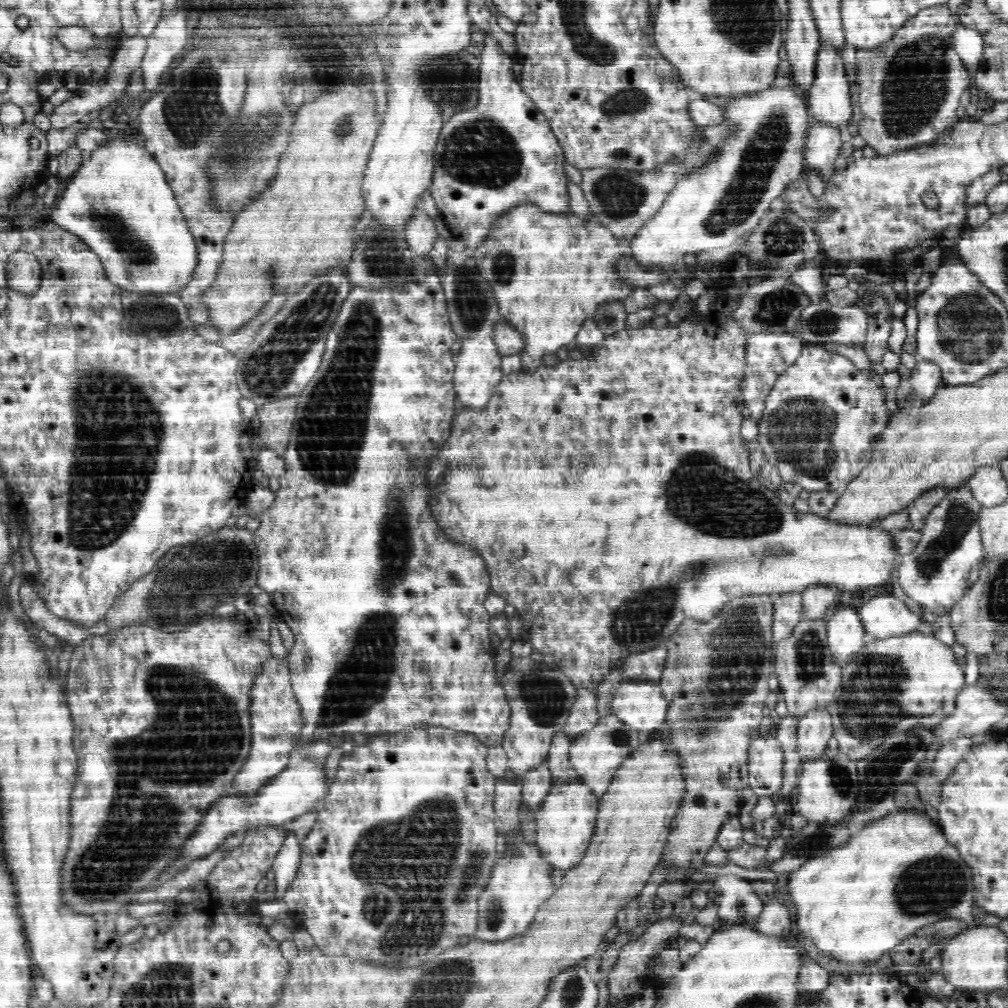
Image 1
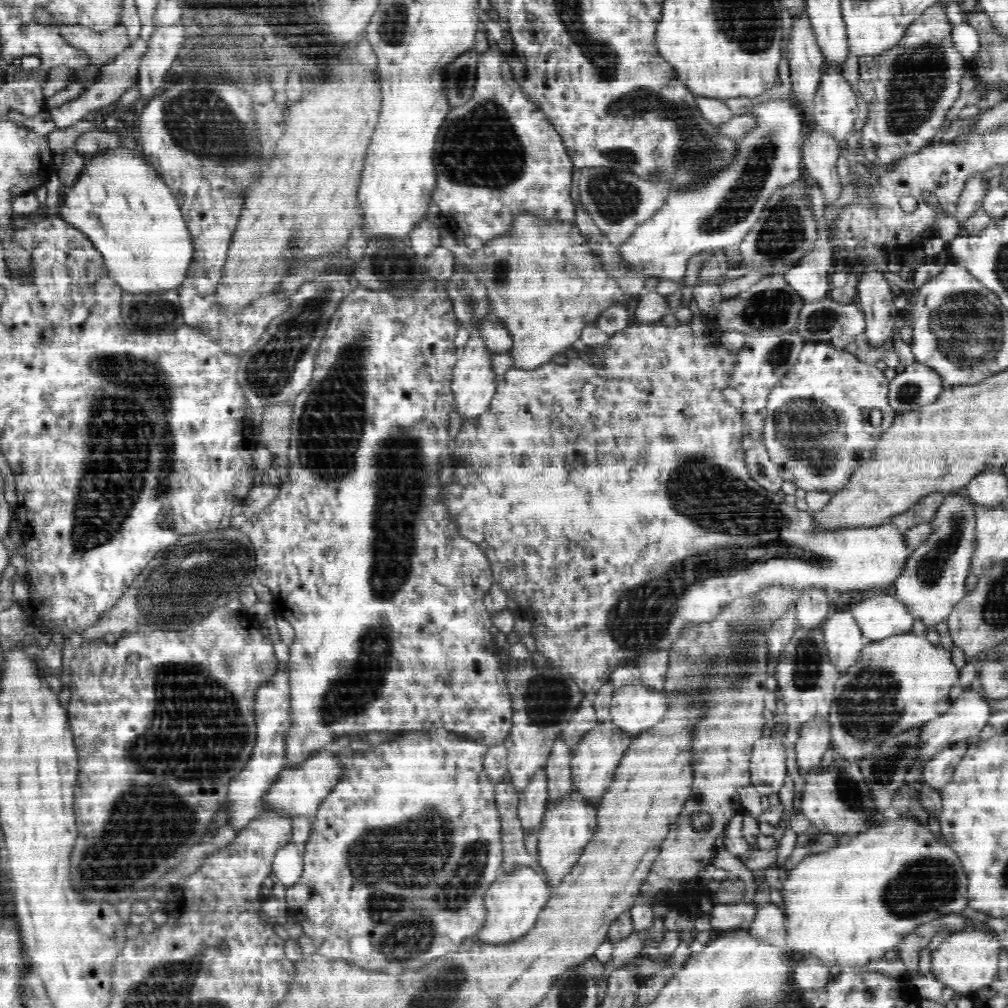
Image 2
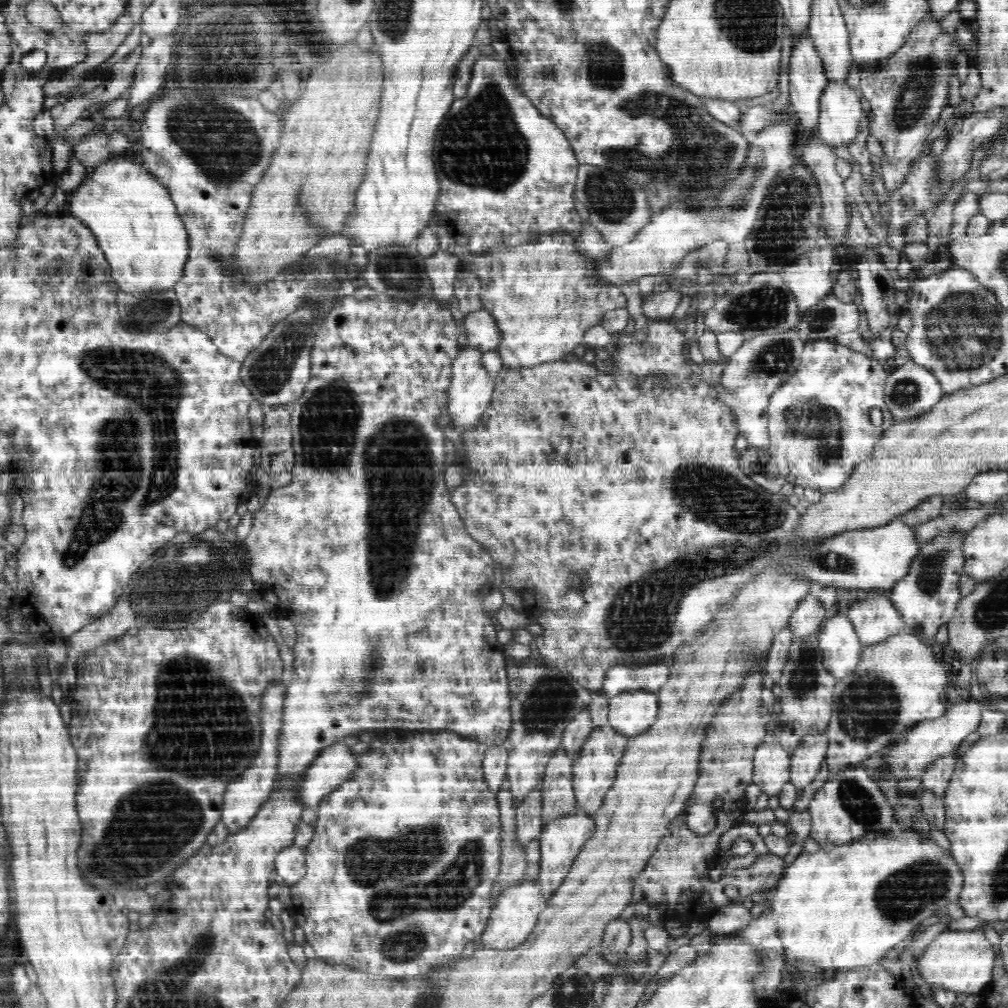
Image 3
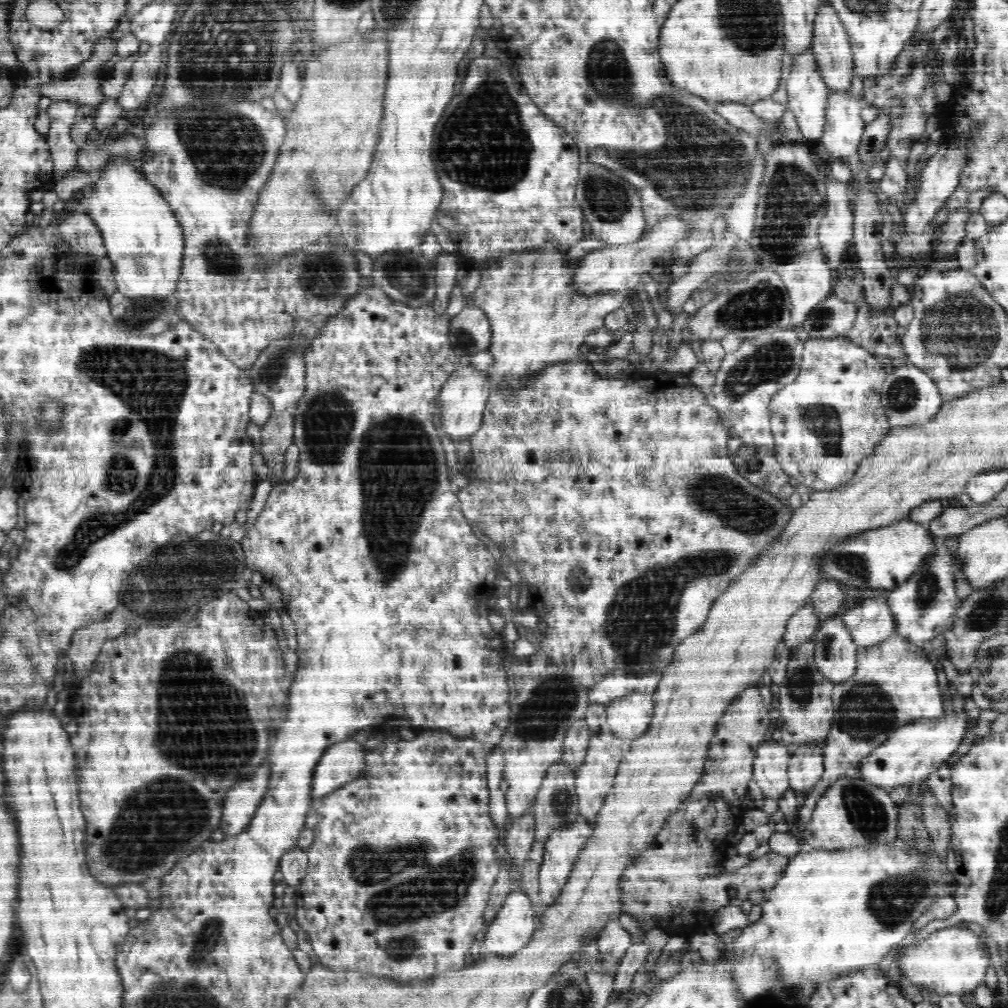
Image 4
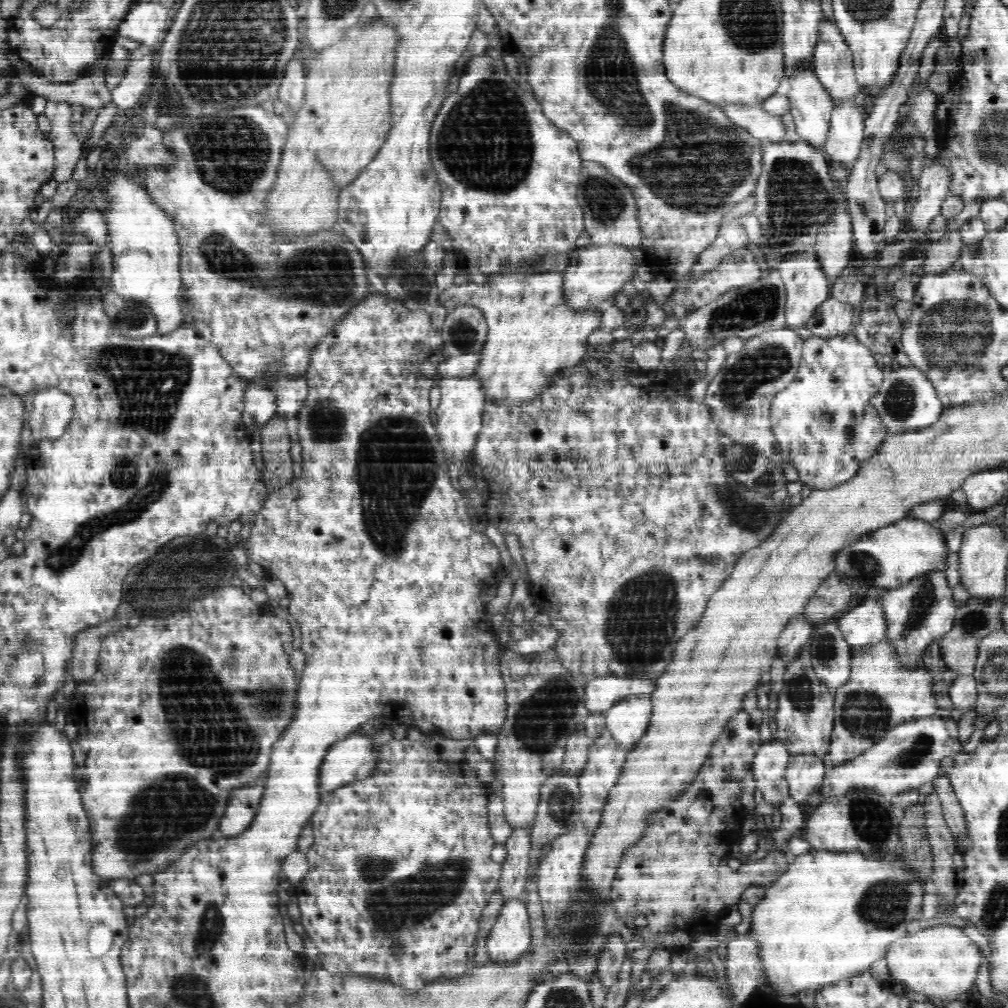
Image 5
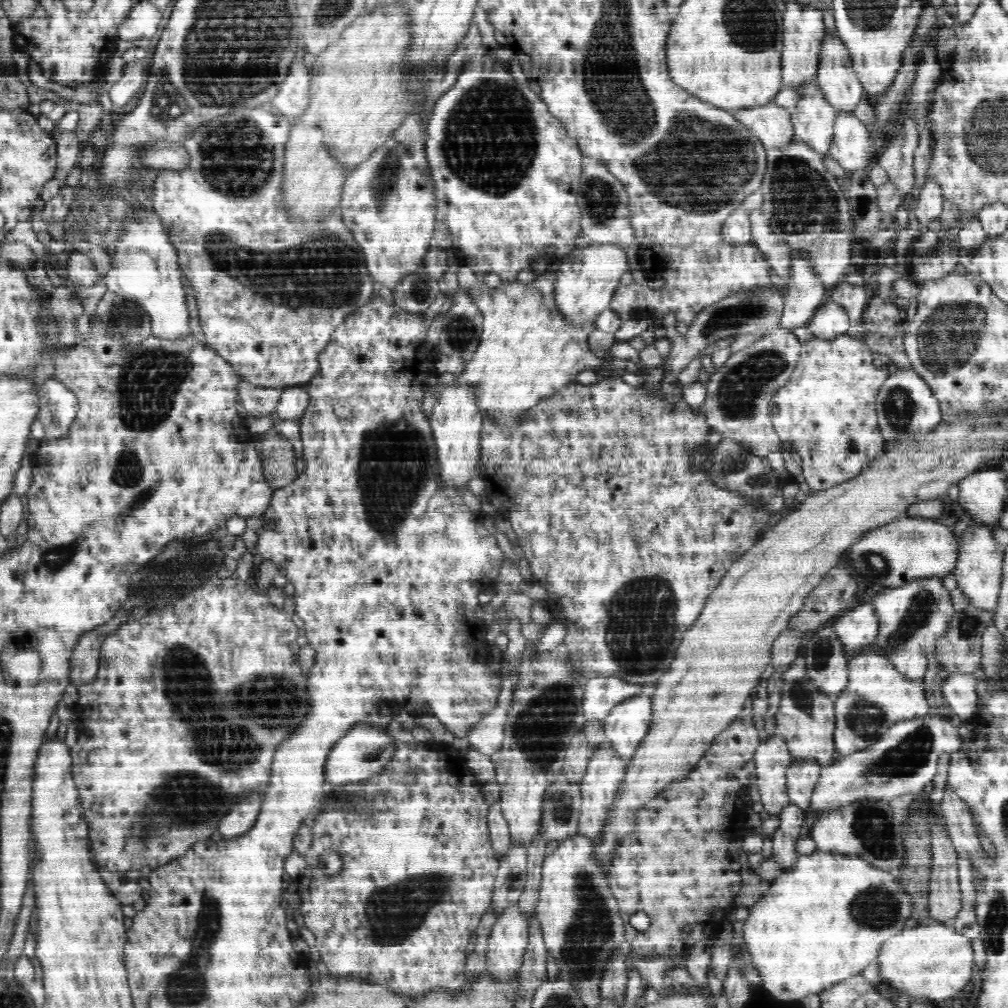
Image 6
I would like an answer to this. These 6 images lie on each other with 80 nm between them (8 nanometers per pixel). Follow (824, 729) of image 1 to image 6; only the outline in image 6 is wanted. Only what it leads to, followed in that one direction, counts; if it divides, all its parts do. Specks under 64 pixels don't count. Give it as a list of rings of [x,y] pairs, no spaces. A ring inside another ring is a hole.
[[[794,760],[790,763],[786,772],[786,788],[790,803],[807,809],[810,805],[811,796],[816,788],[818,778],[820,778],[821,764],[814,764],[808,760]]]

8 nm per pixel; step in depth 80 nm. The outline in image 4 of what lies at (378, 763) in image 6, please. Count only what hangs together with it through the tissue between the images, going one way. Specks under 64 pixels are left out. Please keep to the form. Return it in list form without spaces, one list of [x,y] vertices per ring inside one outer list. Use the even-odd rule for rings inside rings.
[[[352,740],[334,744],[326,750],[326,756],[321,756],[313,770],[312,793],[316,800],[364,774],[364,750]]]

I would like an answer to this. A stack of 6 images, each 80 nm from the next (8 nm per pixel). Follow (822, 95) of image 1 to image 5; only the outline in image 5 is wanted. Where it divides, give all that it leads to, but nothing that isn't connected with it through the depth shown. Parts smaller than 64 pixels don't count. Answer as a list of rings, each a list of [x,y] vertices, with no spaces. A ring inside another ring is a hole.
[[[855,103],[834,104],[829,135],[822,148],[830,160],[848,168],[853,166],[859,155],[865,131],[865,119],[858,107]]]

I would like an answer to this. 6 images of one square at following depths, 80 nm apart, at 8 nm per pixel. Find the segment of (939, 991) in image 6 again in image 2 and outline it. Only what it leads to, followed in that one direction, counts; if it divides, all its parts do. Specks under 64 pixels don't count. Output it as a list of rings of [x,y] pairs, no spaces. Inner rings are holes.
[[[969,927],[961,932],[952,933],[934,951],[931,956],[931,970],[938,982],[944,983],[956,993],[968,994],[990,987],[998,976],[999,955],[1003,951],[1000,938],[991,931],[977,930]]]

